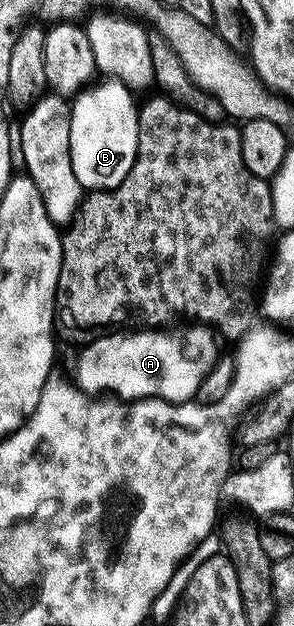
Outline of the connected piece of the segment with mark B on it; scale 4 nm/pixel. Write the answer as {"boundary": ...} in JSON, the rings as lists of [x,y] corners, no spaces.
{"boundary":[[[113,78],[80,92],[71,103],[69,158],[85,191],[109,191],[124,180],[135,162],[139,144],[138,104],[126,85]]]}

